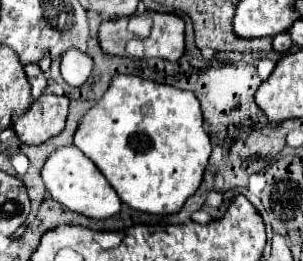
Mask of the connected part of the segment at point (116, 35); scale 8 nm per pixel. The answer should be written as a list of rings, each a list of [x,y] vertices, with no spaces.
[[[127,17],[103,21],[99,27],[99,41],[101,41],[101,49],[105,53],[127,55],[125,45],[129,39],[133,39],[133,33],[127,31]]]

